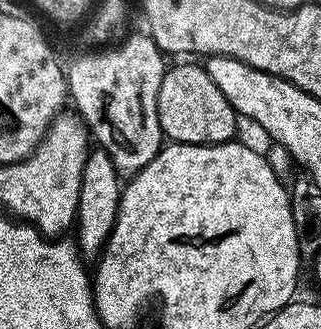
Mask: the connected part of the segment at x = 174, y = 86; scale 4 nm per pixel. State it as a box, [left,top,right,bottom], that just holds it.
[157,61,236,143]

